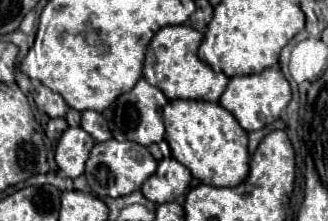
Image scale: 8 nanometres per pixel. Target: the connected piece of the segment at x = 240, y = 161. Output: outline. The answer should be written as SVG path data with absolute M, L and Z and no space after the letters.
M169 101L163 111L163 123L165 123L165 139L171 147L173 157L183 163L193 177L197 177L201 183L215 185L215 187L235 187L239 185L247 173L249 173L249 149L247 149L247 131L237 123L237 119L223 109L219 103L207 103L207 101Z

